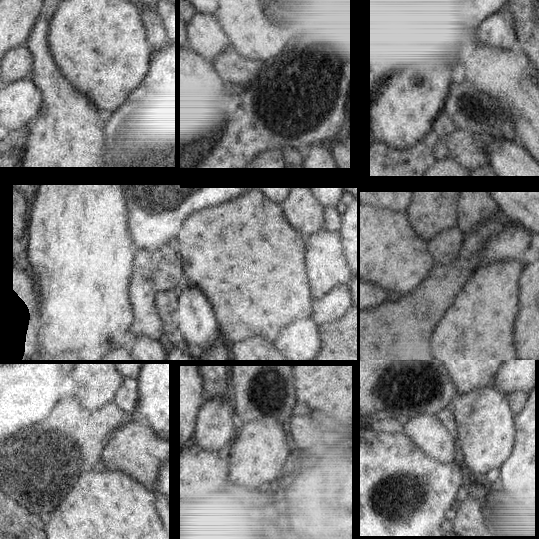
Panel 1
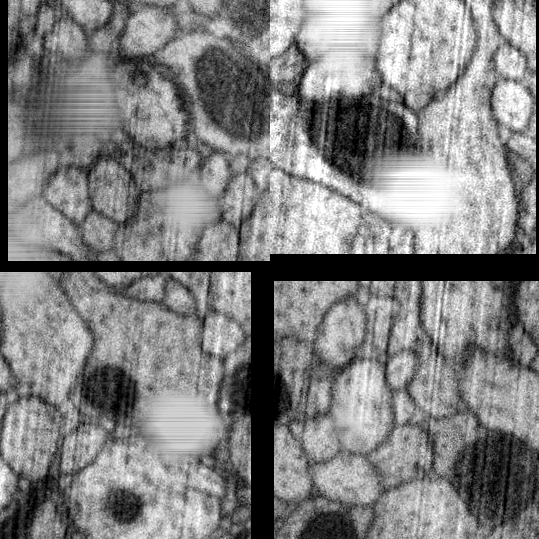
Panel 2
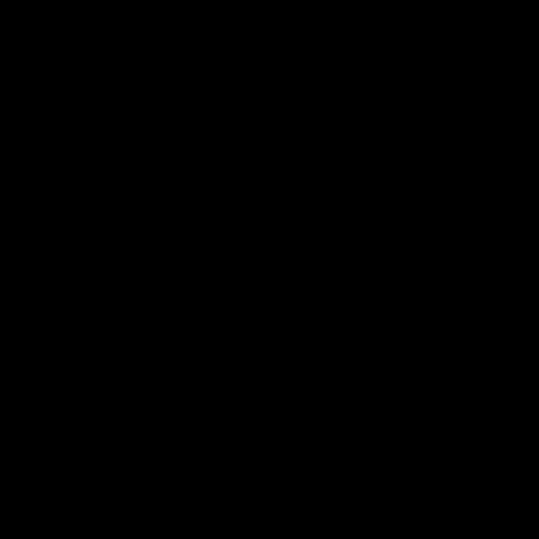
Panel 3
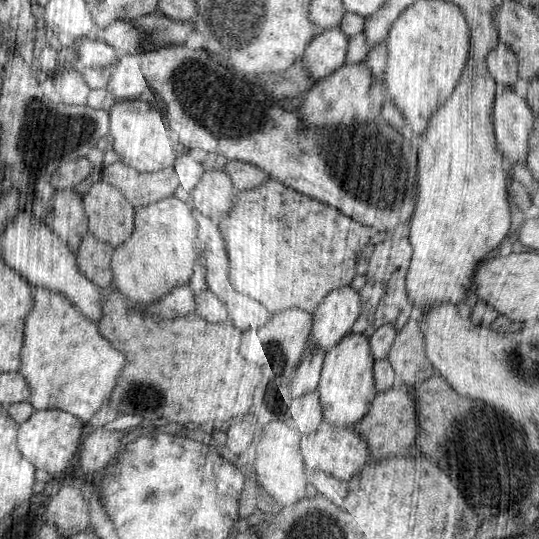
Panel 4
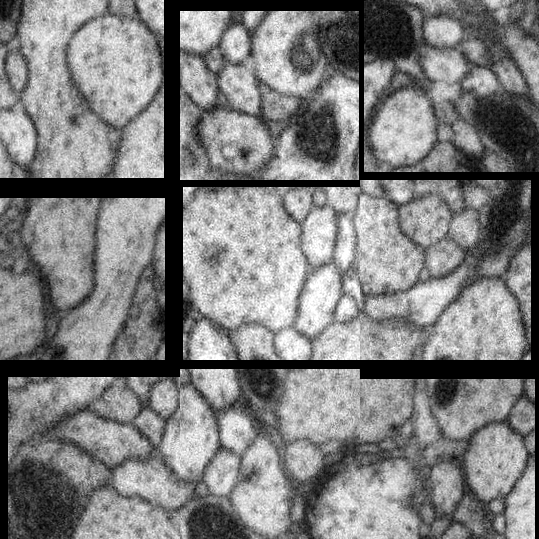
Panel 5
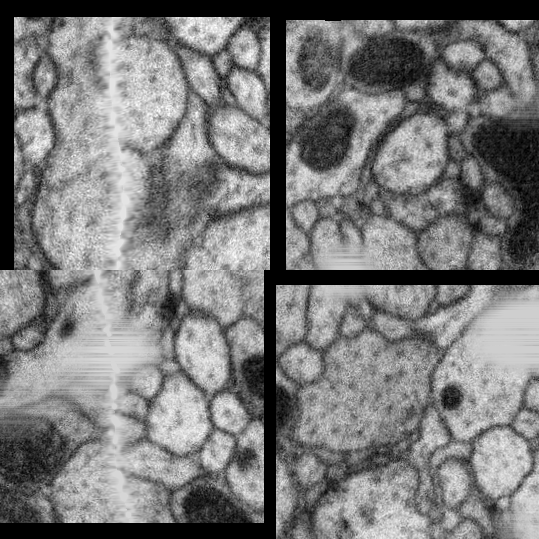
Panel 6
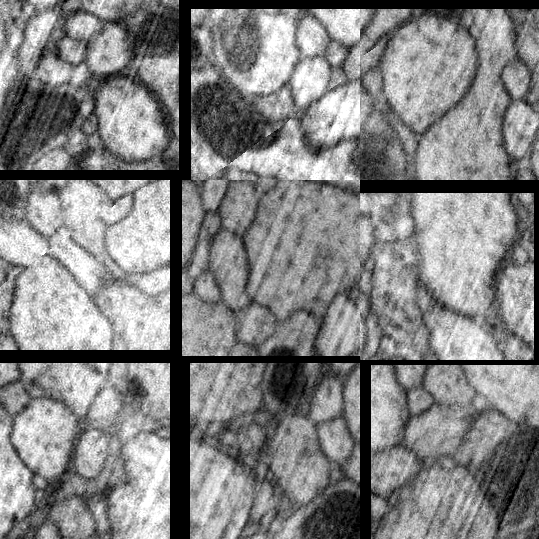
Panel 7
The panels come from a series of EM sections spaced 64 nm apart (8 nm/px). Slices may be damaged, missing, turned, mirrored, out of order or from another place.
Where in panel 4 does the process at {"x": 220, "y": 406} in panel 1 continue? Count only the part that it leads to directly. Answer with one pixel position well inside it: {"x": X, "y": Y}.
{"x": 305, "y": 415}

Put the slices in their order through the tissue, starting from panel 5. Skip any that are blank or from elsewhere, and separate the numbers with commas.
5, 6, 7, 4, 2, 1

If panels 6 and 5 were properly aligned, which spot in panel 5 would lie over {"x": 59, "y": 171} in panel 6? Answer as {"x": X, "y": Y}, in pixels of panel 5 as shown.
{"x": 42, "y": 167}

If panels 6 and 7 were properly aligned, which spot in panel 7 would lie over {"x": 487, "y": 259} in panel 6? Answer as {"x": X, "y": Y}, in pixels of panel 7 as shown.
{"x": 42, "y": 220}

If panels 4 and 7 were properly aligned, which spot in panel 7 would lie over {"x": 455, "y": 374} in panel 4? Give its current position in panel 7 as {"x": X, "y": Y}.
{"x": 504, "y": 401}

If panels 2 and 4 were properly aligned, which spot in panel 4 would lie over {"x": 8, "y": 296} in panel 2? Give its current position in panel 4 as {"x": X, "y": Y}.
{"x": 34, "y": 323}

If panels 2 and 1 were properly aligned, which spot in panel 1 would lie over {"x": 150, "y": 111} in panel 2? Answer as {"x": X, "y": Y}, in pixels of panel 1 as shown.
{"x": 406, "y": 116}

